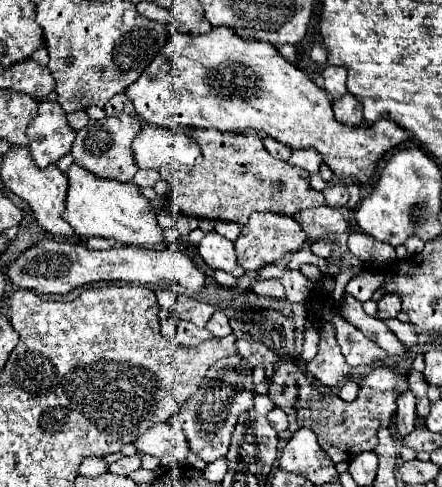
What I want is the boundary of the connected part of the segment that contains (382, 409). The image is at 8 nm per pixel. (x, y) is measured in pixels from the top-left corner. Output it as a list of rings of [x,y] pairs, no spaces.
[[[283,362],[275,370],[269,398],[289,416],[291,434],[299,428],[311,428],[323,452],[337,464],[377,446],[377,430],[391,424],[397,410],[395,398],[407,390],[405,376],[407,372],[399,368],[377,368],[365,378],[363,386],[359,388],[359,396],[353,402],[343,402],[337,394],[323,394],[309,384],[295,362]]]

